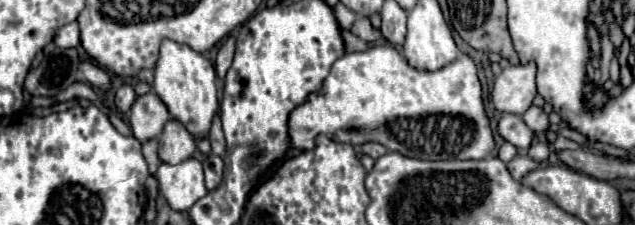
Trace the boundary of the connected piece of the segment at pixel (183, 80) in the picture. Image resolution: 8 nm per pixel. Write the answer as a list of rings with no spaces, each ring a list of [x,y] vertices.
[[[163,40],[161,54],[155,66],[153,92],[163,100],[169,114],[179,120],[193,134],[195,140],[209,134],[211,120],[219,110],[219,100],[215,88],[215,68],[203,54],[191,50],[185,44]]]

